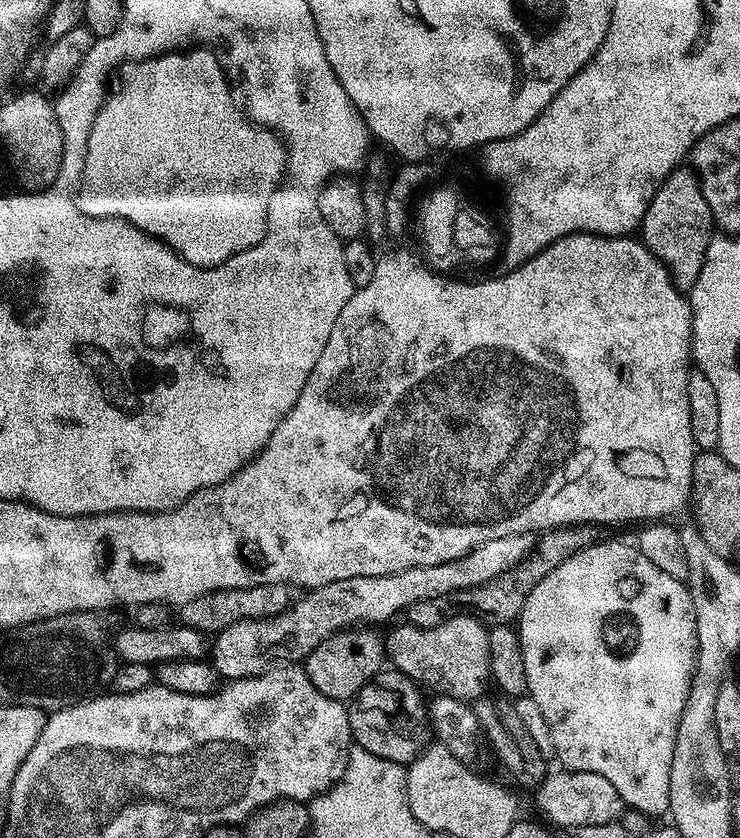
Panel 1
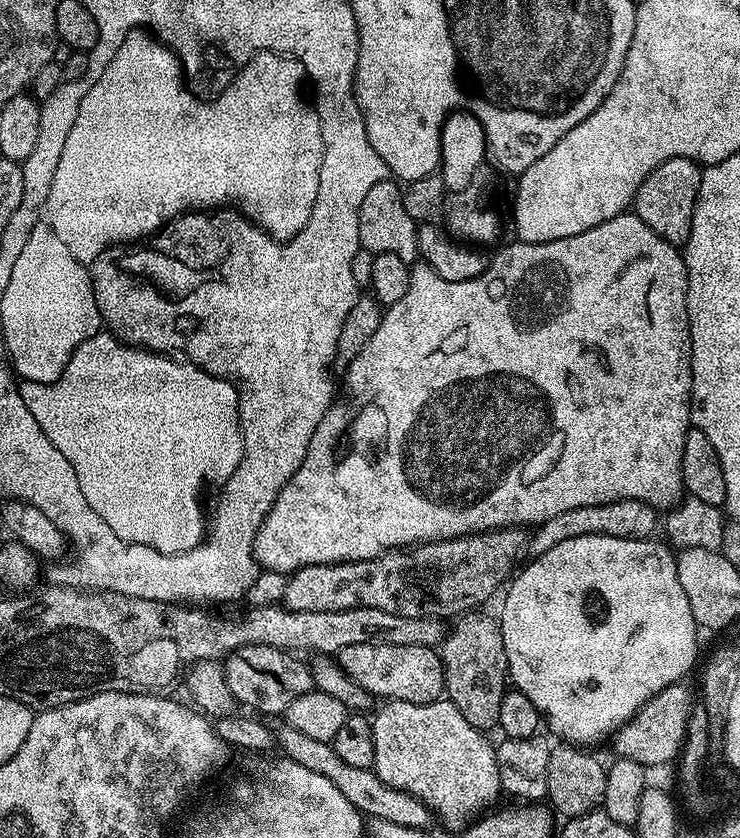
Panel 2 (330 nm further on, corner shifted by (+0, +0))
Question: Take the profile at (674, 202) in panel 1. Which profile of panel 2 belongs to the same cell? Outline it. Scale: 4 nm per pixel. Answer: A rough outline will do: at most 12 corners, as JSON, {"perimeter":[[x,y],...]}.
{"perimeter":[[670,158],[638,186],[634,214],[658,238],[690,238],[701,165]]}

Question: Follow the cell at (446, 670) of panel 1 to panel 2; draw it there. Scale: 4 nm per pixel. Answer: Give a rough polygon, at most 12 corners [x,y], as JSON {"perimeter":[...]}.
{"perimeter":[[345,646],[334,659],[372,698],[445,695],[436,648]]}

